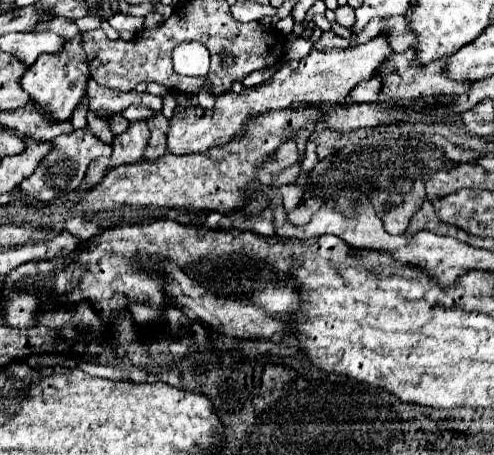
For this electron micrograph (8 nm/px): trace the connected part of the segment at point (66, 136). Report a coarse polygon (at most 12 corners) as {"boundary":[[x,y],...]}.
{"boundary":[[87,129],[55,137],[21,193],[53,201],[79,189],[111,145]]}

